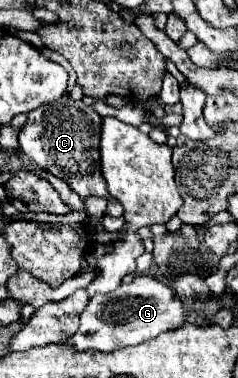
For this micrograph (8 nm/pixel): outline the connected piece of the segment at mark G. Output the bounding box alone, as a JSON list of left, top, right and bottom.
[71,276,187,352]

